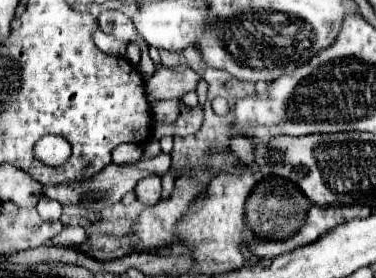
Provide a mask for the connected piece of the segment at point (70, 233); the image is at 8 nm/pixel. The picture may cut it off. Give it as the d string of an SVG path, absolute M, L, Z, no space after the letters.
M67 227L57 237L51 239L51 245L55 245L55 247L75 247L75 245L81 245L83 241L85 241L83 227Z

